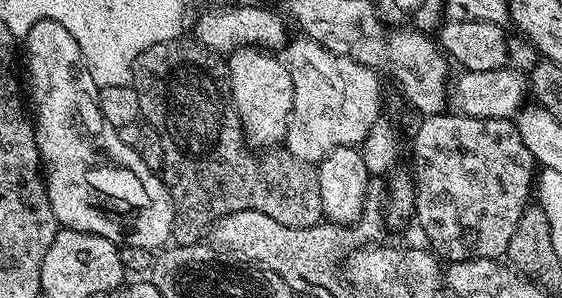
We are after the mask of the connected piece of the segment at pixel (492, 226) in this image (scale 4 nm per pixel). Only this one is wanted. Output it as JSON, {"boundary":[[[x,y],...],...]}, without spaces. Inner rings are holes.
{"boundary":[[[445,112],[443,114],[430,114],[419,119],[420,127],[416,130],[416,136],[412,140],[412,166],[410,173],[416,182],[416,212],[415,221],[420,221],[420,230],[428,237],[427,245],[441,259],[448,262],[461,262],[462,260],[474,260],[475,258],[503,259],[508,252],[510,236],[514,236],[514,228],[518,228],[518,220],[522,220],[522,212],[530,205],[530,198],[534,190],[534,175],[537,173],[538,165],[530,154],[530,149],[526,148],[522,136],[515,121],[500,118],[471,118],[468,115],[457,112]]]}

